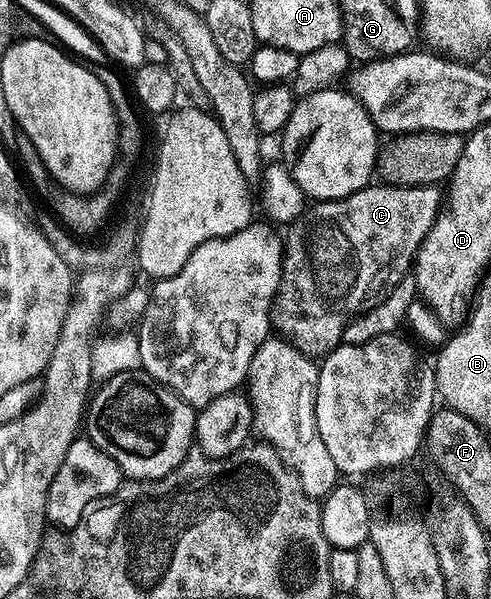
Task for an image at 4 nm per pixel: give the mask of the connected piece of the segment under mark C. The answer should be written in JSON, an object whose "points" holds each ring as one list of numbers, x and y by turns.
{"points":[[386,182,380,183,380,185,380,188,375,188,376,186,362,188,361,190,357,190,352,196,346,196,340,200,321,200,312,203,310,207,304,211,303,215,300,216,298,220,291,221,287,228,289,229,287,236,285,234,285,239,282,241,283,273,281,274,280,286,276,291,275,300,272,302,271,324,273,325,274,331,278,333,282,339,289,341,291,345,306,353,307,356,322,358,334,350,338,344,342,344,343,331,347,329,352,319,358,316,360,312,372,307,376,302,382,300,387,293,395,289,392,284,383,286,385,280,391,278,391,282,393,282,393,280,397,281,397,278,402,278,402,280,408,279,416,257,419,254,419,247,423,244,423,239,429,234,433,222,438,218,441,205,445,200,444,193,439,193,440,189,433,184,420,184,417,188,401,188]]}

